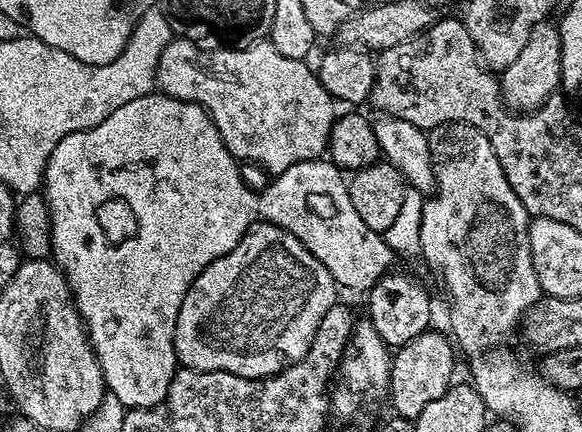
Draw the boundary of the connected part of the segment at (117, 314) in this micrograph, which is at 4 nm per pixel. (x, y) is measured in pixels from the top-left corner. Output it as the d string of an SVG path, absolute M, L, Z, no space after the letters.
M152 90L147 96L133 98L133 102L125 102L125 106L117 106L105 122L101 122L96 128L86 128L80 132L71 132L49 154L47 167L43 170L43 187L41 195L47 201L49 218L51 219L51 256L54 263L59 265L63 275L67 277L67 284L71 288L71 295L75 301L75 310L83 320L83 327L87 329L87 336L91 339L91 345L95 351L95 357L99 359L99 365L103 371L103 382L106 391L110 395L116 396L127 410L136 408L154 408L160 404L167 396L169 386L173 382L177 371L177 361L175 359L175 343L173 334L177 326L177 314L181 310L181 302L189 290L191 283L198 278L201 270L209 266L217 258L229 254L237 242L246 232L250 232L256 224L266 222L275 224L278 228L289 230L303 243L305 250L333 274L336 285L340 289L352 288L360 294L366 293L375 285L382 276L392 271L394 260L397 260L396 253L392 252L391 247L383 240L382 235L369 226L357 214L353 206L353 198L349 198L347 189L348 181L344 173L331 163L330 159L320 158L318 160L306 160L297 162L289 166L289 170L278 173L274 177L272 184L264 186L260 192L254 192L249 185L243 181L243 176L239 173L241 168L240 161L231 155L231 151L225 146L217 126L211 120L211 116L199 104L194 104L188 100L178 100L172 96L164 96L158 90Z

